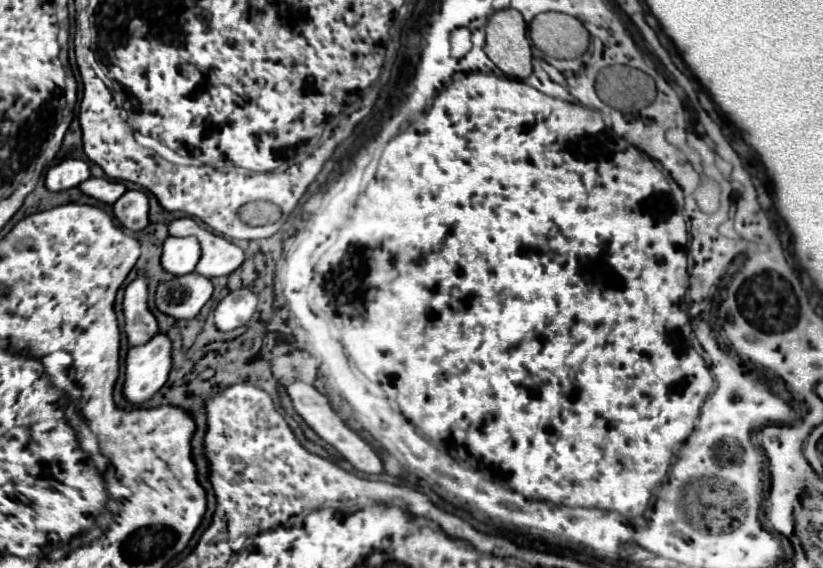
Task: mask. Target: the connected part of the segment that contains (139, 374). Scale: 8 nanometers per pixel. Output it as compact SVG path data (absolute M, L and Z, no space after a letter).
M157 333L145 345L131 347L127 353L127 371L123 393L133 405L143 405L167 381L171 371L171 339Z

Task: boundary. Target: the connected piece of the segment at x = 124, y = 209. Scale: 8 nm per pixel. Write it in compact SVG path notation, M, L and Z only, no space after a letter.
M127 191L113 205L113 213L123 229L141 231L149 223L149 199L143 191Z

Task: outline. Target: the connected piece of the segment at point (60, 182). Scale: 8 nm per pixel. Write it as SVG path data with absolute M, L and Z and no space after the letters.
M65 159L63 163L51 167L45 175L45 185L49 191L63 191L81 185L91 177L89 165L81 159Z

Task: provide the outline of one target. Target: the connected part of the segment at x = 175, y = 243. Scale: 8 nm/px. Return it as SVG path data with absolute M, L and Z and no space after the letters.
M167 237L163 243L161 265L173 275L193 273L201 259L201 247L195 237Z

